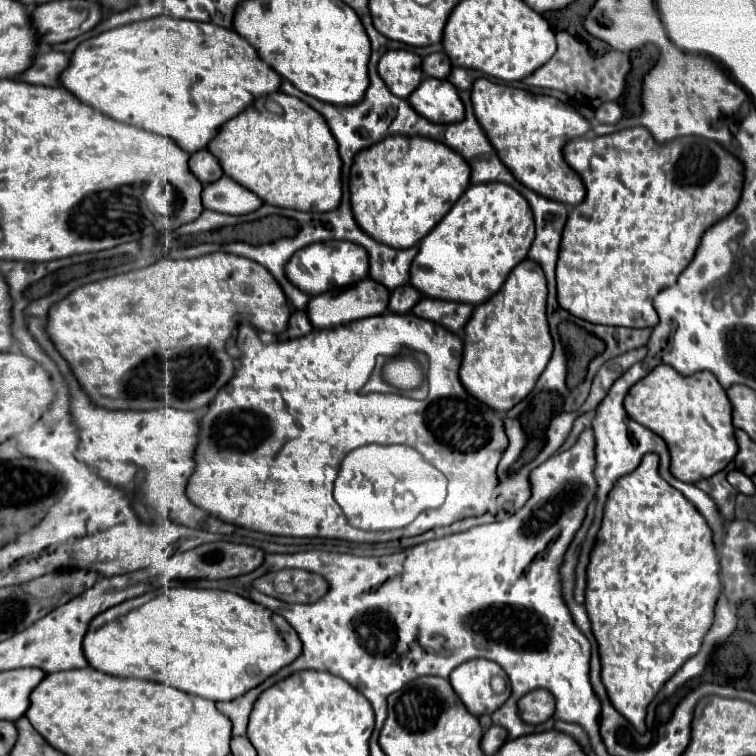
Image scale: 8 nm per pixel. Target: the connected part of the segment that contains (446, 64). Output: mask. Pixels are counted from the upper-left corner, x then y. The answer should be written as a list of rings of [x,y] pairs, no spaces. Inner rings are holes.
[[[432,53],[432,55],[424,57],[422,67],[428,77],[436,77],[436,79],[446,79],[452,71],[452,63],[446,53]]]

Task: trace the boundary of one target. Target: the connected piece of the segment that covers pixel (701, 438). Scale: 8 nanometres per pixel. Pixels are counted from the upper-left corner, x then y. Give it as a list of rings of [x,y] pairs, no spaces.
[[[658,365],[628,391],[624,407],[634,421],[664,437],[672,455],[672,473],[680,481],[698,483],[700,479],[708,479],[734,461],[738,453],[732,403],[726,389],[710,371],[684,377],[670,365]]]

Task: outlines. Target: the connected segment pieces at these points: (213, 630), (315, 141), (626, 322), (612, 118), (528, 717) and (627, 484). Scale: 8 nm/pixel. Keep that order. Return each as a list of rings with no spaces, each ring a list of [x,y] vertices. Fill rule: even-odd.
[[[185,585],[160,587],[110,607],[92,619],[84,637],[84,653],[90,667],[108,675],[158,681],[204,699],[232,701],[276,675],[302,653],[298,633],[294,643],[284,641],[272,615],[274,613],[264,605],[222,589],[196,589]]]
[[[272,93],[256,99],[238,117],[222,125],[208,149],[218,157],[228,177],[254,191],[268,205],[290,207],[298,211],[332,211],[340,205],[342,159],[338,155],[338,143],[330,133],[326,119],[298,97],[290,97],[286,93]]]
[[[632,127],[632,129],[622,129],[618,133],[612,135],[602,135],[602,137],[582,137],[582,139],[572,139],[566,149],[564,149],[564,157],[568,161],[568,165],[582,177],[582,181],[586,183],[586,199],[576,205],[570,215],[568,215],[568,223],[564,227],[564,235],[562,235],[562,247],[560,247],[560,257],[558,257],[558,265],[556,265],[556,281],[558,281],[558,303],[570,311],[572,315],[586,319],[590,323],[600,323],[600,325],[620,325],[620,327],[656,327],[658,325],[658,315],[653,307],[654,297],[664,289],[674,285],[682,271],[688,267],[688,263],[694,259],[696,249],[700,245],[700,239],[704,235],[704,231],[708,227],[712,227],[714,223],[718,223],[720,219],[724,219],[726,215],[730,215],[742,195],[742,183],[744,183],[744,165],[728,151],[724,149],[720,143],[704,139],[704,137],[678,137],[672,139],[664,145],[656,143],[654,137],[650,135],[650,131],[646,131],[646,127]]]
[[[606,101],[596,109],[598,123],[618,123],[622,119],[622,107],[616,101]]]
[[[548,689],[530,691],[518,701],[520,717],[530,725],[544,723],[546,719],[550,719],[554,715],[554,709],[556,709],[556,701]]]
[[[648,453],[644,455],[640,467],[622,477],[614,489],[610,491],[608,495],[608,501],[606,501],[606,507],[604,507],[604,519],[602,519],[602,527],[600,527],[600,533],[598,533],[598,539],[596,539],[596,545],[592,549],[592,555],[590,555],[590,565],[588,565],[588,587],[586,587],[586,609],[588,609],[588,615],[590,615],[590,621],[592,621],[592,633],[598,641],[598,647],[600,647],[600,661],[602,661],[602,683],[610,695],[610,701],[612,705],[634,725],[634,729],[638,729],[638,733],[644,733],[646,731],[646,723],[644,723],[644,717],[646,717],[646,707],[650,705],[650,701],[658,695],[658,691],[662,689],[662,685],[682,667],[682,663],[696,655],[702,641],[704,641],[704,635],[708,633],[708,629],[712,627],[714,623],[714,607],[716,607],[716,601],[722,593],[722,581],[720,581],[720,563],[718,563],[718,553],[716,553],[716,547],[714,547],[714,541],[712,541],[712,529],[708,527],[706,519],[702,517],[702,513],[678,491],[674,489],[670,483],[666,483],[660,473],[658,473],[658,455],[654,453]]]

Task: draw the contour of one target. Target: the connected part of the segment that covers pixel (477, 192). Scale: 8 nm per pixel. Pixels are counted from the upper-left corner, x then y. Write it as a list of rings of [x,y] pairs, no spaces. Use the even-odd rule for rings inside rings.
[[[482,183],[470,185],[464,195],[454,203],[448,215],[422,239],[420,251],[412,261],[410,283],[424,295],[432,299],[458,301],[458,303],[484,303],[490,299],[506,281],[508,273],[528,255],[534,241],[534,215],[528,201],[506,183]]]

